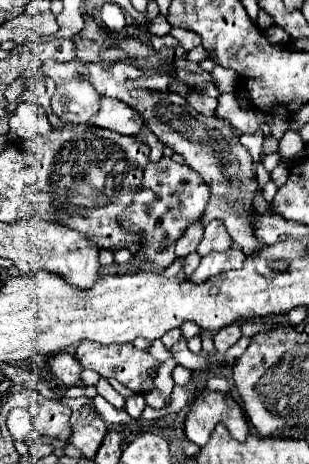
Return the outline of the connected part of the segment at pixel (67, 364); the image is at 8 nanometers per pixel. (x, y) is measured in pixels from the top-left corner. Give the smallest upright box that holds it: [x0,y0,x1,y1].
[48,353,86,387]

